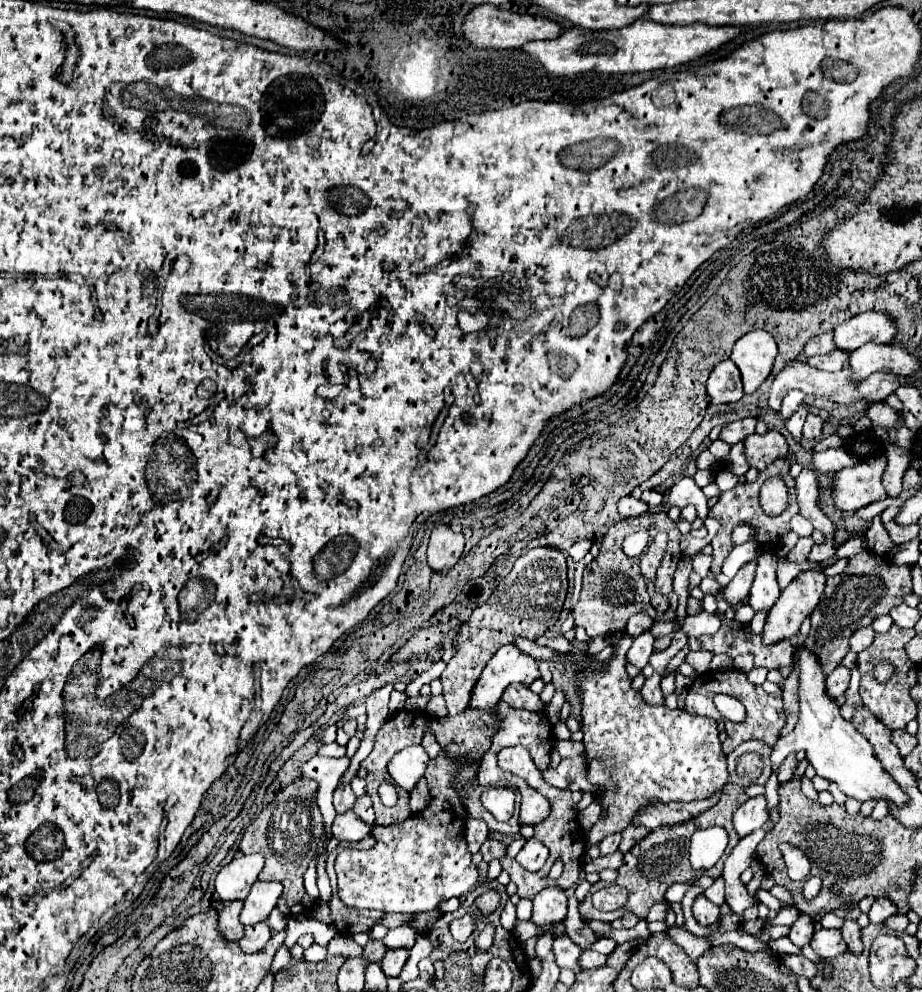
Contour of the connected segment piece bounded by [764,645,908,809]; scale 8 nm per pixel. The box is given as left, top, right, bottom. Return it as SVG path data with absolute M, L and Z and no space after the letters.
M800 645L794 651L794 665L800 667L800 677L798 677L798 697L800 697L800 719L794 727L792 733L788 733L786 737L780 737L778 743L772 747L772 775L766 781L764 789L766 789L766 799L768 799L768 809L776 807L778 803L778 767L782 765L782 761L786 759L788 753L794 753L798 749L806 751L806 755L810 757L812 767L816 769L816 775L834 781L840 785L840 789L848 795L848 797L856 797L858 801L868 801L868 799L890 799L898 805L906 803L906 795L900 791L898 783L892 781L890 775L886 775L886 771L882 769L882 765L878 763L878 759L874 757L874 751L870 747L870 743L852 727L850 721L846 721L840 715L840 705L836 703L834 697L828 695L826 691L826 673L822 667L822 661L806 647Z

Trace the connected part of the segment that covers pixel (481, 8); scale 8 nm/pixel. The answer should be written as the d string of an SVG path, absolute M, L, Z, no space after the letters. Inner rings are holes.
M478 5L474 7L462 21L462 33L464 39L470 41L474 47L486 47L486 49L516 49L528 41L534 39L554 39L560 35L558 23L540 17L540 15L520 15L512 11L504 11L496 5Z

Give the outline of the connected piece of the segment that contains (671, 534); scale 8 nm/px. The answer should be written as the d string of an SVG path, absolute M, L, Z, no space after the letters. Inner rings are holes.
M646 511L646 515L640 515L640 517L629 517L614 523L608 533L604 535L604 541L602 541L602 547L600 547L600 555L584 569L584 583L582 583L582 593L580 593L580 599L574 607L574 617L576 617L576 625L582 625L586 629L586 633L590 637L596 637L596 635L614 635L614 633L620 633L624 631L626 627L626 621L630 615L638 613L638 611L646 611L652 615L654 620L672 620L676 617L676 610L678 606L678 599L676 599L676 593L672 591L672 575L676 571L676 565L678 561L682 559L682 553L678 549L678 541L680 541L680 531L678 527L668 519L668 515L664 511L658 511L658 513L650 513ZM645 529L650 534L650 542L658 532L668 533L668 547L666 547L666 553L662 557L662 563L660 563L660 571L658 571L658 581L656 581L656 587L660 587L660 593L666 595L670 599L670 609L660 613L654 611L654 607L650 605L650 597L648 597L648 591L646 591L646 585L640 585L636 581L636 557L628 557L624 551L622 551L622 541L626 535ZM614 579L614 601L608 597L608 587L606 583L610 583Z

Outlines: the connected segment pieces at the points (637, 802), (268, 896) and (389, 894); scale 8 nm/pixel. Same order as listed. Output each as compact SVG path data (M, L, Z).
M624 635L624 639L614 647L616 657L610 659L608 667L598 673L584 673L586 681L582 681L582 731L586 745L586 765L588 779L598 787L596 799L608 811L608 817L596 823L590 829L588 843L598 845L610 833L622 833L632 815L648 801L694 801L708 799L714 791L720 791L728 781L728 765L726 755L722 753L722 743L718 739L718 723L710 717L688 715L680 709L668 709L666 705L650 707L644 703L636 691L630 687L630 675L626 673L626 649L630 649L632 637Z
M256 881L250 889L250 895L244 901L240 923L242 925L254 925L260 921L266 921L270 911L276 907L278 897L282 895L282 883L278 881Z
M441 749L438 757L428 763L428 769L424 775L430 787L430 801L426 809L408 817L402 823L394 823L388 827L372 825L370 833L376 839L376 845L372 849L360 851L360 849L346 847L338 853L334 869L338 875L338 897L344 905L356 907L356 909L378 909L382 913L420 913L420 911L432 911L442 901L450 897L460 897L470 891L470 883L478 881L478 871L472 865L472 853L466 843L468 811L462 803L458 789L454 787L456 783L454 778L461 765L474 767L474 761L466 763L459 758L452 762Z

